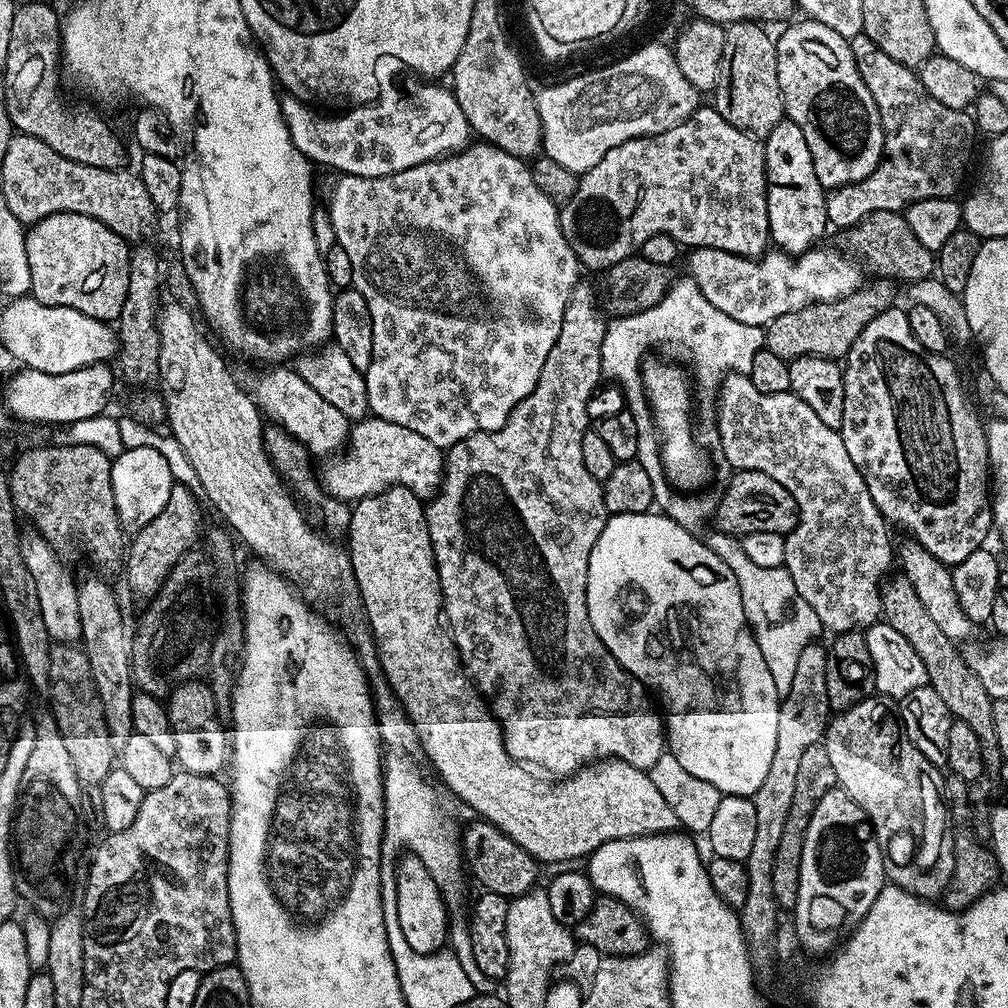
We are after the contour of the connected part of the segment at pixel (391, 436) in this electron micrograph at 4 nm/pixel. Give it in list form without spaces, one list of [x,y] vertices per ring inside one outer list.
[[[375,418],[357,420],[351,425],[345,454],[336,454],[325,459],[322,487],[333,500],[355,502],[364,496],[373,496],[382,490],[398,486],[406,486],[415,496],[427,502],[440,490],[440,482],[444,478],[445,453],[434,442],[422,438],[422,434],[414,434],[414,430],[406,430],[406,426],[398,426],[398,422],[386,422]]]

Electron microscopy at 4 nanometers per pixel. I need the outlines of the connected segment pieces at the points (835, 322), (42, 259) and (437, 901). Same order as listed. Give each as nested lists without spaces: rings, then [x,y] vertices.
[[[884,278],[877,281],[869,292],[867,287],[861,286],[852,296],[843,296],[834,302],[818,302],[790,314],[782,314],[782,318],[774,318],[774,322],[764,328],[764,347],[770,350],[770,354],[778,354],[778,358],[787,361],[803,356],[821,356],[835,361],[847,357],[858,334],[862,334],[878,314],[893,307],[893,285]]]
[[[63,212],[42,218],[27,229],[26,259],[30,266],[31,293],[35,300],[46,306],[70,306],[95,320],[116,322],[126,301],[127,287],[130,281],[130,245],[110,226],[90,218],[86,214]]]
[[[411,854],[401,855],[396,864],[396,916],[394,923],[402,926],[402,934],[410,950],[418,950],[418,954],[430,954],[441,951],[448,939],[450,913],[444,896],[440,892],[438,882],[430,878],[430,870],[422,866],[420,859]]]

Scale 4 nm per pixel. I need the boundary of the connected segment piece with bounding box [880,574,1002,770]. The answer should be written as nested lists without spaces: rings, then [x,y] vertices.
[[[902,574],[893,575],[883,585],[880,606],[883,623],[894,626],[894,630],[898,630],[898,634],[902,634],[902,638],[906,638],[910,646],[914,646],[914,654],[918,654],[918,658],[922,658],[922,666],[926,666],[928,684],[934,690],[938,690],[938,695],[942,697],[942,702],[946,702],[953,717],[970,726],[970,730],[974,730],[974,734],[980,736],[985,769],[992,770],[998,767],[1002,763],[1002,757],[994,734],[993,698],[990,694],[986,694],[986,686],[978,682],[978,674],[972,669],[971,663],[966,658],[964,660],[956,649],[959,648],[957,641],[942,634],[941,628],[932,621],[929,612],[922,607],[914,586],[910,586],[910,582]]]

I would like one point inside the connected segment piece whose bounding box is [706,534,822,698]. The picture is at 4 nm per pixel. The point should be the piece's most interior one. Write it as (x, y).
(782, 621)

